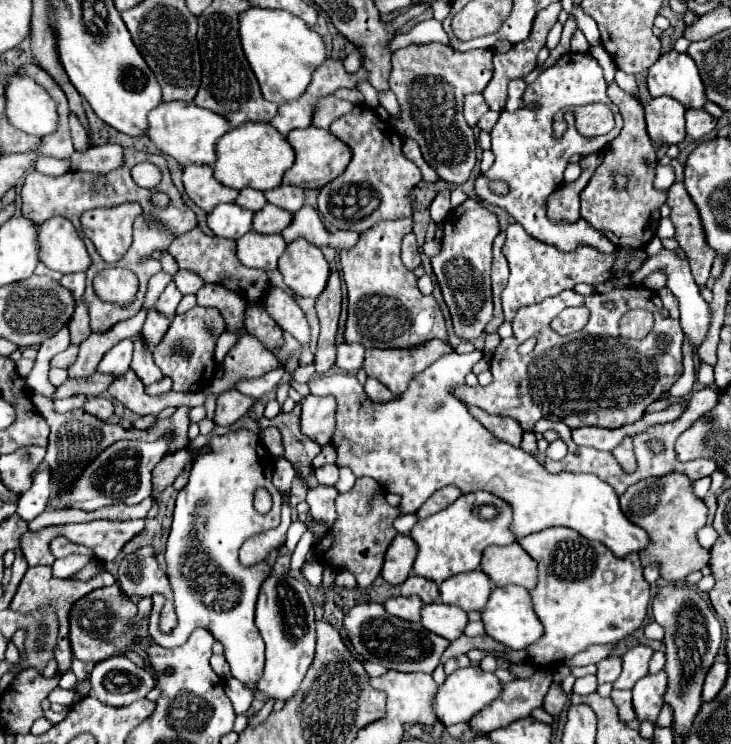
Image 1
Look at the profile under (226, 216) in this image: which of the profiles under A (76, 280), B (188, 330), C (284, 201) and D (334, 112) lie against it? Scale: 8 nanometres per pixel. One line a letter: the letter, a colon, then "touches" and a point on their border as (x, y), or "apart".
A: apart
B: apart
C: apart
D: apart

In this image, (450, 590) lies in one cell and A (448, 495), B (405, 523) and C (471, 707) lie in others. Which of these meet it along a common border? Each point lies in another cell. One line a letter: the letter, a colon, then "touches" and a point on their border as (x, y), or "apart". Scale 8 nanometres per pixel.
A: apart
B: apart
C: apart

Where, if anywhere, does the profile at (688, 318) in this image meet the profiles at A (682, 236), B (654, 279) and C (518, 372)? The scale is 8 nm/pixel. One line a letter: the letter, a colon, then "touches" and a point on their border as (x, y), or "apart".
A: touches (690, 270)
B: touches (653, 272)
C: touches (681, 329)

